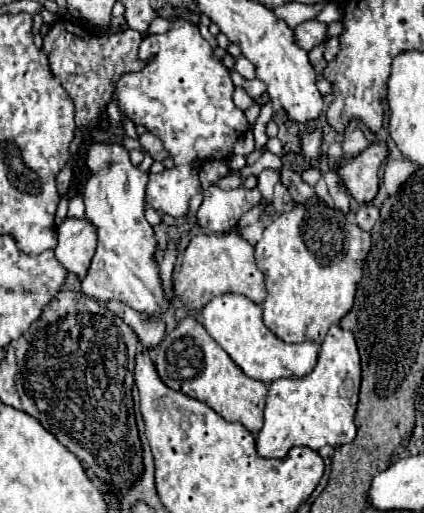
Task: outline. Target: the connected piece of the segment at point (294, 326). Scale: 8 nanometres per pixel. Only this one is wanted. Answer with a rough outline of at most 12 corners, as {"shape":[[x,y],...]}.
{"shape":[[321,200],[255,246],[265,326],[321,344],[351,310],[371,234]]}

